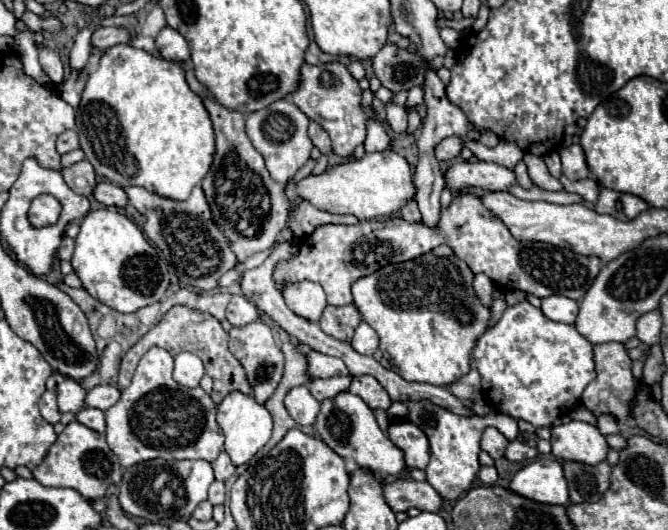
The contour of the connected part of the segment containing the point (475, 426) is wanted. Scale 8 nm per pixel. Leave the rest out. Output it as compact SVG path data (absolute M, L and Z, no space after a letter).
M408 400L408 420L416 424L430 442L430 464L426 468L426 480L430 486L444 498L444 500L456 500L462 492L466 492L478 470L478 455L481 451L480 441L484 428L488 426L496 427L509 441L518 438L518 426L516 420L501 413L492 411L486 416L458 416L448 412L446 408L440 408L432 404L430 400Z

